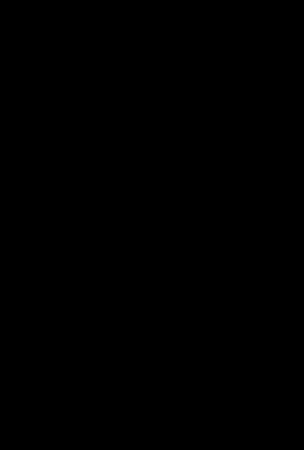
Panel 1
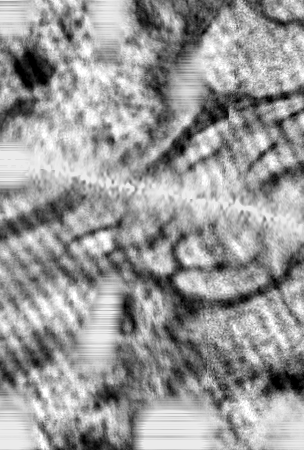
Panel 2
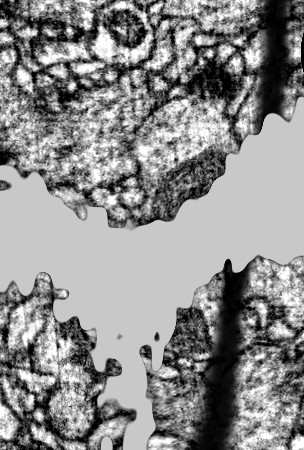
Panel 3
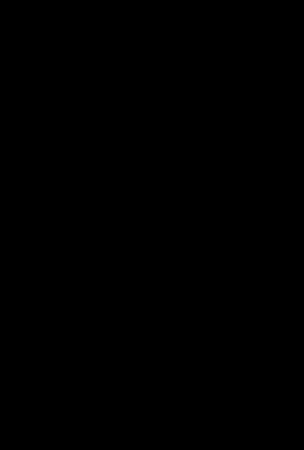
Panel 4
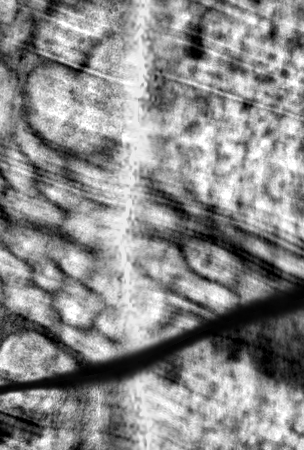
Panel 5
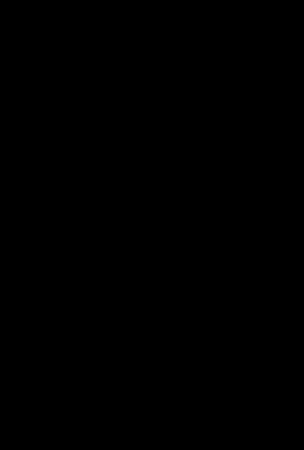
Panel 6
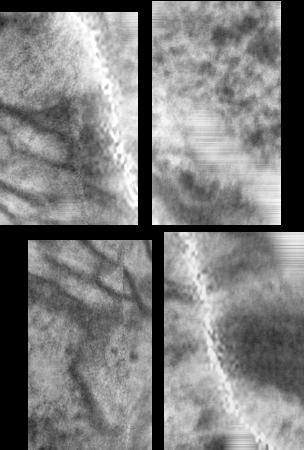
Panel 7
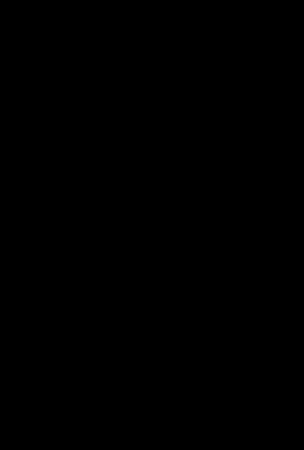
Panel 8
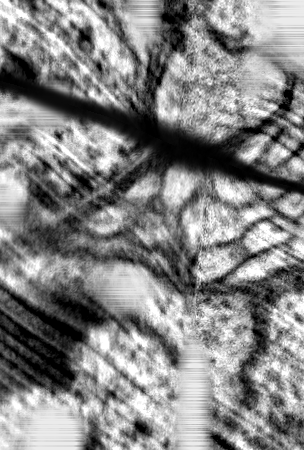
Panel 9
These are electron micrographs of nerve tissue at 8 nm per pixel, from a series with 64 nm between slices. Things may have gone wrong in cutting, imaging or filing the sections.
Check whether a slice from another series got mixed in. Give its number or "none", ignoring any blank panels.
3

